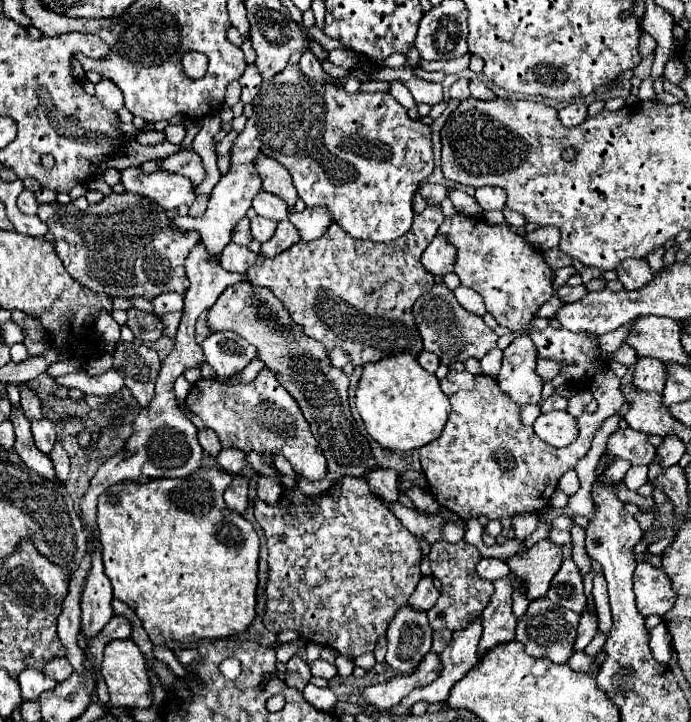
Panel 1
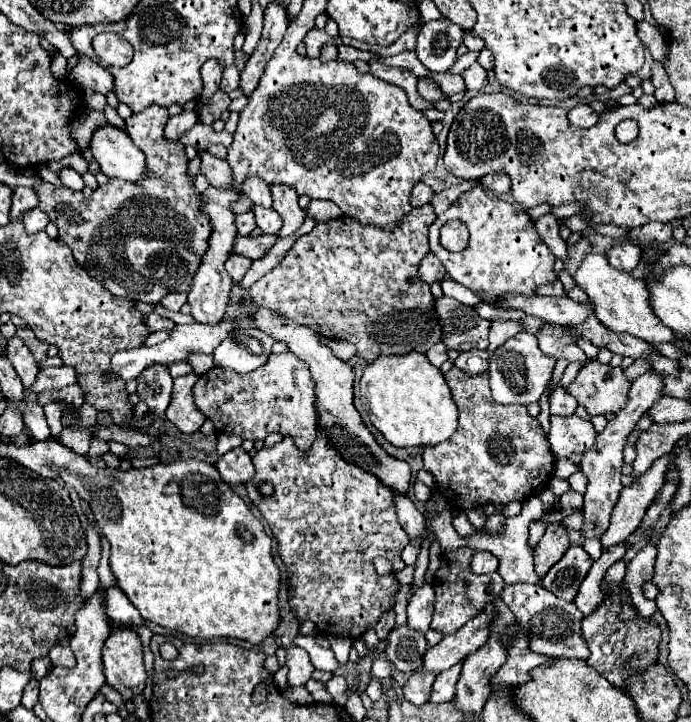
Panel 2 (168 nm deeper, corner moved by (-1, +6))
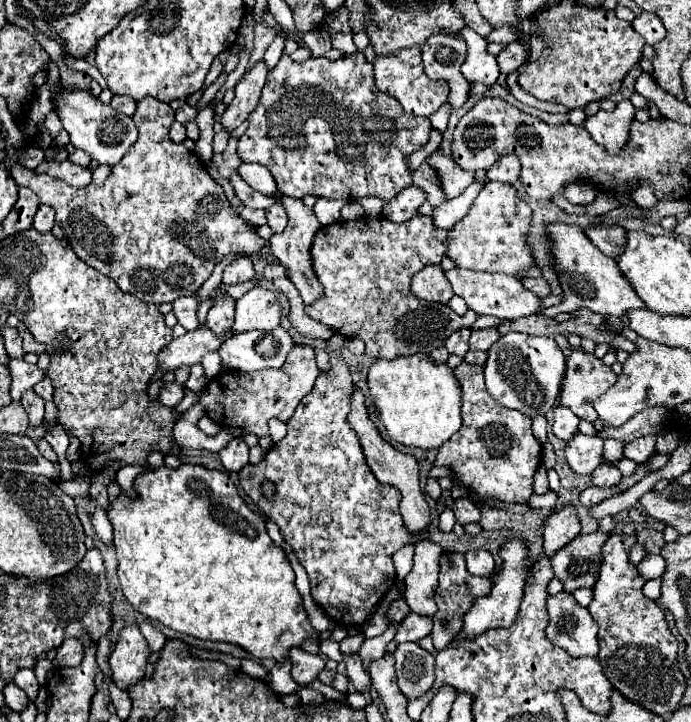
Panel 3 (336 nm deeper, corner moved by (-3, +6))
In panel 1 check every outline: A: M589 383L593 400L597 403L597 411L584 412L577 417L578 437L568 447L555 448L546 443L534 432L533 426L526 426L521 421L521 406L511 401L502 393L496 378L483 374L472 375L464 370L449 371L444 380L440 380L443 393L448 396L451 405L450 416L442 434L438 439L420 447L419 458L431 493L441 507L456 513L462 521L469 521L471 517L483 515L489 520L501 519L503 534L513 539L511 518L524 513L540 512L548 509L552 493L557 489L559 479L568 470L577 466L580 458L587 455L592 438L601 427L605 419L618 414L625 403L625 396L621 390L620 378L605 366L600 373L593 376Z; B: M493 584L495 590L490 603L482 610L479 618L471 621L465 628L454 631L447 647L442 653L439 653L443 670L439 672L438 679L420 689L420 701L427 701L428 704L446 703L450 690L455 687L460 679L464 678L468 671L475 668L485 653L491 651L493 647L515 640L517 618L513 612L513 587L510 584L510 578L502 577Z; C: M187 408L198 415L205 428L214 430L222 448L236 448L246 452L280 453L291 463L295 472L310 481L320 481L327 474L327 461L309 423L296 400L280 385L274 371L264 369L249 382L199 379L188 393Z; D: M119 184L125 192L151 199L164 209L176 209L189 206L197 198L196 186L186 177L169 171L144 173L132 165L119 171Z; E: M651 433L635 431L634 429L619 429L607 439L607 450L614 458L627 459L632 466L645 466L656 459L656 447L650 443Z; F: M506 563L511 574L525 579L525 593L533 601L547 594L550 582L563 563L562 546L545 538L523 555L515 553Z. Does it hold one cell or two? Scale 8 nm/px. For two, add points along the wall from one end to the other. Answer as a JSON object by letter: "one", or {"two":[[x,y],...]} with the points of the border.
{"A":"one","B":{"two":[[479,617],[482,629],[476,648],[478,660]]},"C":"one","D":"one","E":"one","F":"one"}

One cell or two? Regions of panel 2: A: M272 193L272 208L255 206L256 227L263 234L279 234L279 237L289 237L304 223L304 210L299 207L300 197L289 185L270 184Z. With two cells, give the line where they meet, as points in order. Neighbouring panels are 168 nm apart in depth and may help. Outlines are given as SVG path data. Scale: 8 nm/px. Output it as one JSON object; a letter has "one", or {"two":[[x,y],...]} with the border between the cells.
{"A":{"two":[[271,208],[281,219],[278,233]]}}

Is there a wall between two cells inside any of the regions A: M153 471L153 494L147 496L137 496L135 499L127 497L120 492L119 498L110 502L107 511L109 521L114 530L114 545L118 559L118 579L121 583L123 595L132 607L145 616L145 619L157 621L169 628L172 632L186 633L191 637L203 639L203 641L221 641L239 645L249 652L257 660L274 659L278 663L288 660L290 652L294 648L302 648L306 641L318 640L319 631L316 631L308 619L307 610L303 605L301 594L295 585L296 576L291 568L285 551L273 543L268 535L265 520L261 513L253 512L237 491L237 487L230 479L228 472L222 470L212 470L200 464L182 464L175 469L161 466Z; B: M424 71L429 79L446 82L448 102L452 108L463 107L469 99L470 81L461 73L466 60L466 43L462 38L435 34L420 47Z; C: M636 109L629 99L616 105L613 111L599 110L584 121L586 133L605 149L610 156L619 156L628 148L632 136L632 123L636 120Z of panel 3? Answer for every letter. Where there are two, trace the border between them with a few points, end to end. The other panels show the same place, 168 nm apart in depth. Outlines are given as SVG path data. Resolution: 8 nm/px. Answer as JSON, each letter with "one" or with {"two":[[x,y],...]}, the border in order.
{"A":"one","B":"one","C":"one"}

